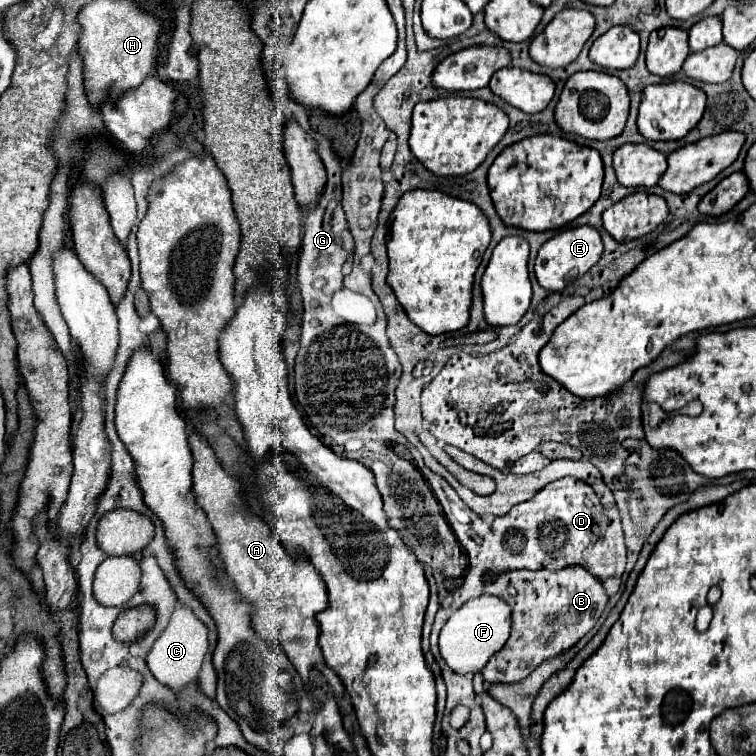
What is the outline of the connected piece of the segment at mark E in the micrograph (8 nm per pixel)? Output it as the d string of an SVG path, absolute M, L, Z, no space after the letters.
M592 226L568 228L542 244L542 248L538 250L534 274L542 288L546 288L550 292L560 292L566 286L566 280L568 280L566 276L570 270L576 270L578 274L586 274L600 260L600 256L602 256L602 238L596 228L592 228Z

